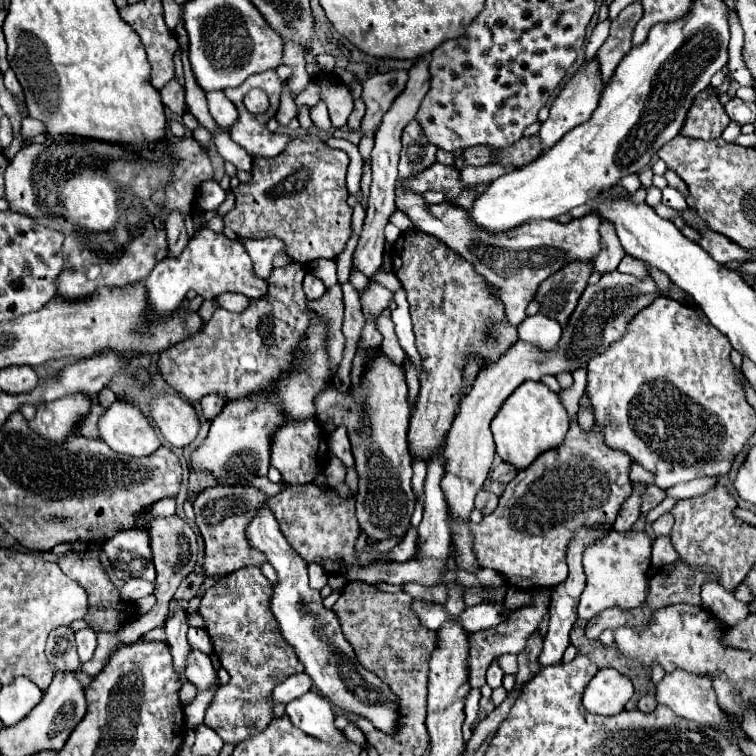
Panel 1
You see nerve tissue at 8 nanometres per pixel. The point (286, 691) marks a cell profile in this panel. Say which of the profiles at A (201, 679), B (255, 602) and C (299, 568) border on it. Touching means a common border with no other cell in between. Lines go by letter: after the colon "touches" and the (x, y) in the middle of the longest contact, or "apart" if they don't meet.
A: apart
B: touches (283, 680)
C: touches (310, 679)

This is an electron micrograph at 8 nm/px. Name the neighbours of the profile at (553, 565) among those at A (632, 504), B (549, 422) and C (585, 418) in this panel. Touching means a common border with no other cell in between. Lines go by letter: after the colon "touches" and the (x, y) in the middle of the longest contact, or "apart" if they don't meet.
A: touches (621, 505)
B: touches (551, 449)
C: touches (580, 427)

